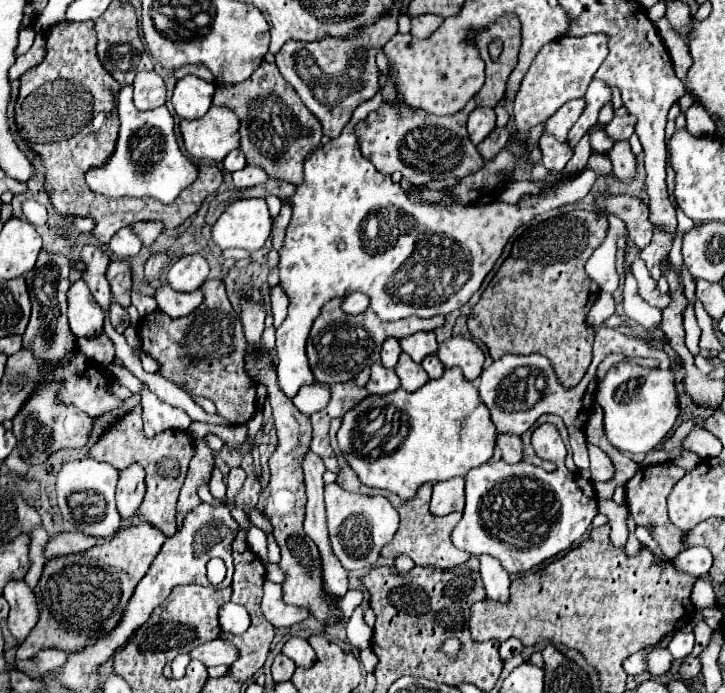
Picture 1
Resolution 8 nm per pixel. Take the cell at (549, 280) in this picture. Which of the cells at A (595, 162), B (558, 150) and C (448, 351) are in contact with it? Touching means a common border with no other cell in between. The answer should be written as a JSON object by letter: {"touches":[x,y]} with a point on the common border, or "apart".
{"A":"apart","B":"apart","C":{"touches":[478,343]}}

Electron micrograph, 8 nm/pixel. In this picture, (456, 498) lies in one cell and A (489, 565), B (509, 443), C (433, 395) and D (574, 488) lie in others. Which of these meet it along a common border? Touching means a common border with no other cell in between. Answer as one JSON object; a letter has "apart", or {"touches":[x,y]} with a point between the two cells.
{"A":"apart","B":"apart","C":{"touches":[448,479]},"D":{"touches":[464,494]}}

